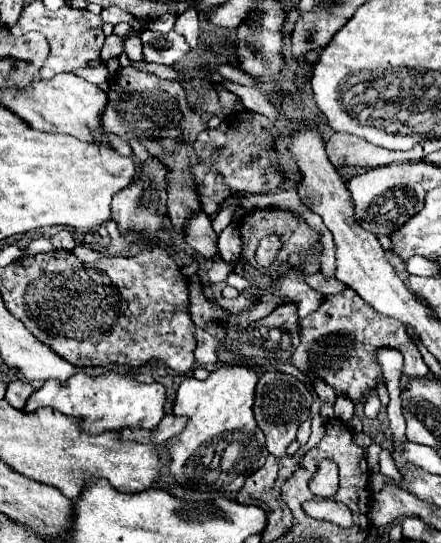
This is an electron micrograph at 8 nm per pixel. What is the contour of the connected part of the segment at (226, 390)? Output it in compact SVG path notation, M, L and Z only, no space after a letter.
M220 365L216 371L208 375L208 379L198 381L188 377L180 383L176 391L176 401L172 413L178 417L188 417L184 431L170 439L168 455L170 455L170 475L172 479L190 491L226 491L236 493L244 481L264 465L268 451L264 443L264 433L254 421L252 405L254 405L254 387L258 383L258 373L242 367L242 365Z

